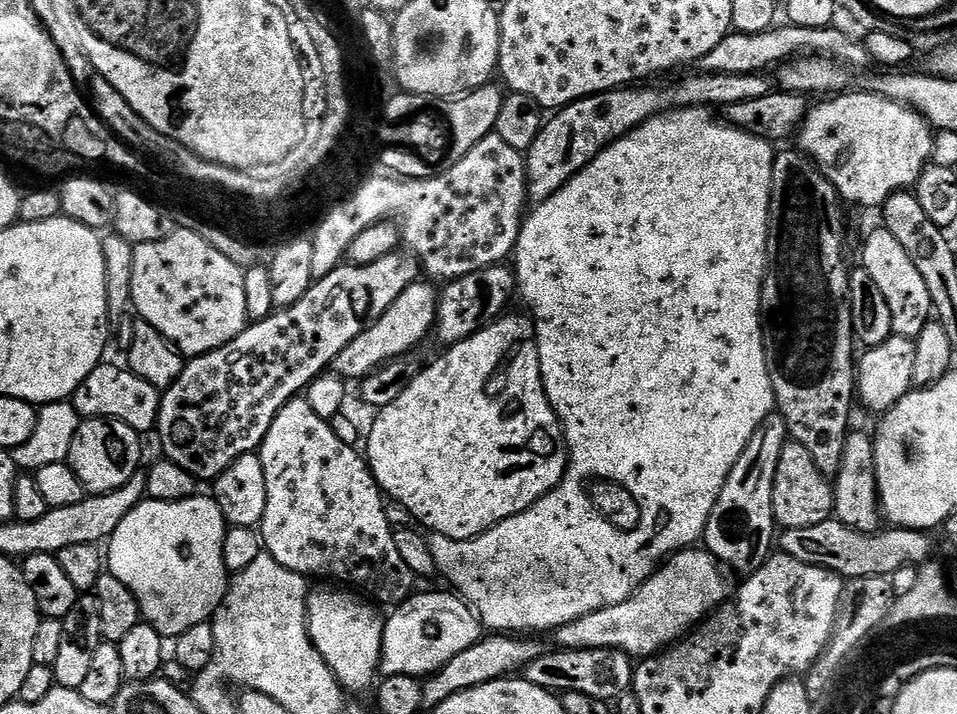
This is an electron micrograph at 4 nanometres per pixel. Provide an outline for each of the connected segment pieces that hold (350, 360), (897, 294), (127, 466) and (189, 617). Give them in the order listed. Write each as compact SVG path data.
M409 283L402 290L402 294L394 298L394 306L390 306L390 310L382 314L382 318L378 318L365 328L362 334L358 334L358 338L354 338L354 342L350 342L350 346L346 346L346 350L342 350L342 354L338 354L334 365L335 375L344 377L348 382L353 382L352 380L360 382L388 361L419 349L419 344L427 338L428 334L430 336L436 327L438 297L437 289L432 289L431 283L428 283L429 285L420 283Z
M883 226L874 230L873 233L865 235L864 260L862 266L874 278L880 291L886 297L886 303L892 311L893 333L897 336L915 339L928 324L933 313L932 299L922 274L918 274L914 262L910 262L910 254L902 250L902 242L890 234L888 227Z
M88 418L81 423L78 434L74 434L74 446L70 446L67 463L71 464L74 474L82 478L85 493L118 490L118 486L126 486L141 467L140 440L141 433L126 426L126 422Z
M197 494L178 502L145 498L122 518L118 530L114 530L107 541L106 568L111 576L122 582L122 586L126 586L126 590L130 590L130 594L134 594L143 623L154 626L162 637L175 638L186 634L190 626L209 623L228 593L230 573L222 556L225 531L224 515L211 495Z

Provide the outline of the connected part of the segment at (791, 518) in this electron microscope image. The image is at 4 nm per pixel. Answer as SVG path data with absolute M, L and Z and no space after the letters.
M789 442L784 445L782 458L778 458L778 470L774 474L774 518L781 529L818 526L818 522L833 519L835 498L833 481L818 470L810 450L806 446Z

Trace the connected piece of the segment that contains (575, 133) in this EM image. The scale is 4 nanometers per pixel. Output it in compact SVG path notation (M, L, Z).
M697 71L697 76L688 76L677 84L665 88L644 88L648 86L625 86L613 88L610 92L599 92L581 100L575 100L547 117L543 130L534 138L534 146L526 153L528 162L528 198L533 205L546 202L574 174L578 174L596 157L603 148L622 139L640 124L661 112L675 112L682 108L698 108L734 102L750 102L750 98L762 98L774 90L774 84L764 74L718 74L717 72Z

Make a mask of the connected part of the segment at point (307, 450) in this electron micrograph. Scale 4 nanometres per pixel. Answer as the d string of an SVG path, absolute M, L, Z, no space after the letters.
M306 398L288 400L286 406L282 406L282 410L278 410L266 438L260 443L258 449L258 455L262 462L262 474L266 474L266 514L262 514L258 525L260 539L264 541L267 555L273 556L279 564L286 566L286 570L294 570L298 574L309 578L320 576L316 578L323 578L328 582L339 582L344 586L359 586L361 589L373 588L373 592L370 593L371 599L381 605L395 606L403 604L409 596L413 595L414 589L417 587L415 584L418 584L418 577L410 570L410 566L406 566L402 554L398 554L394 524L388 521L388 512L384 509L386 497L380 491L379 486L376 485L372 467L368 465L367 459L361 453L359 456L356 451L357 449L353 445L342 442L342 438L338 438L338 434L334 434L329 421L318 418L317 411L310 406L310 402Z

